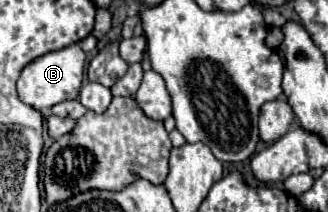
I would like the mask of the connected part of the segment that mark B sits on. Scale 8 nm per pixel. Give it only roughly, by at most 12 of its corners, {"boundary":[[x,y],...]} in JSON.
{"boundary":[[78,44],[34,58],[18,78],[22,102],[46,112],[78,98]]}

